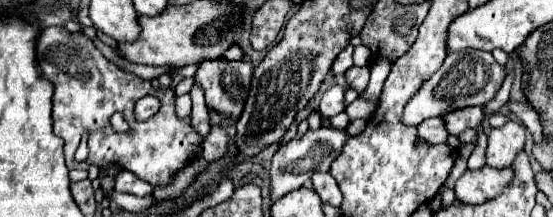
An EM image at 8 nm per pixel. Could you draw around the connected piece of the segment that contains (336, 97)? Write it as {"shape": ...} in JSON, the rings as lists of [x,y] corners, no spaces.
{"shape":[[[334,85],[330,91],[324,93],[322,103],[320,103],[320,113],[324,117],[334,117],[338,113],[342,113],[346,109],[344,103],[344,87],[342,85]]]}

